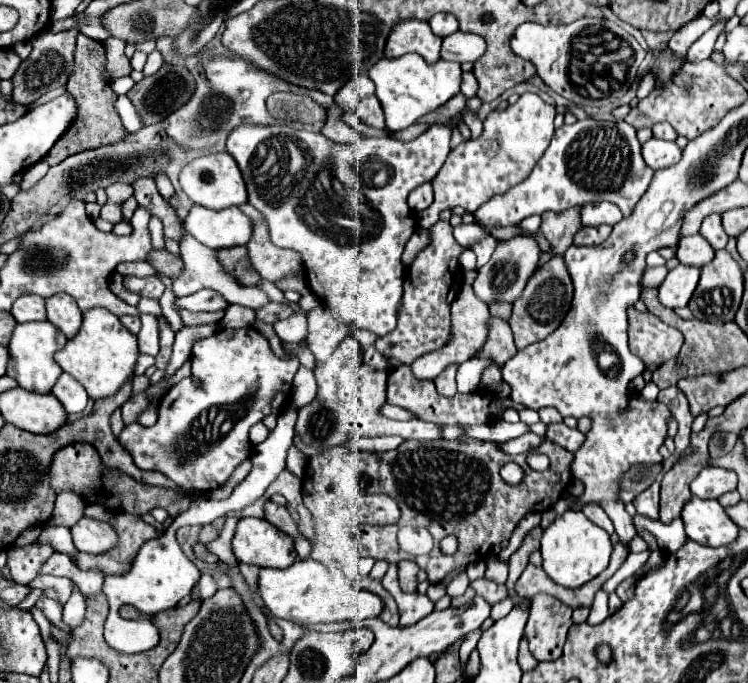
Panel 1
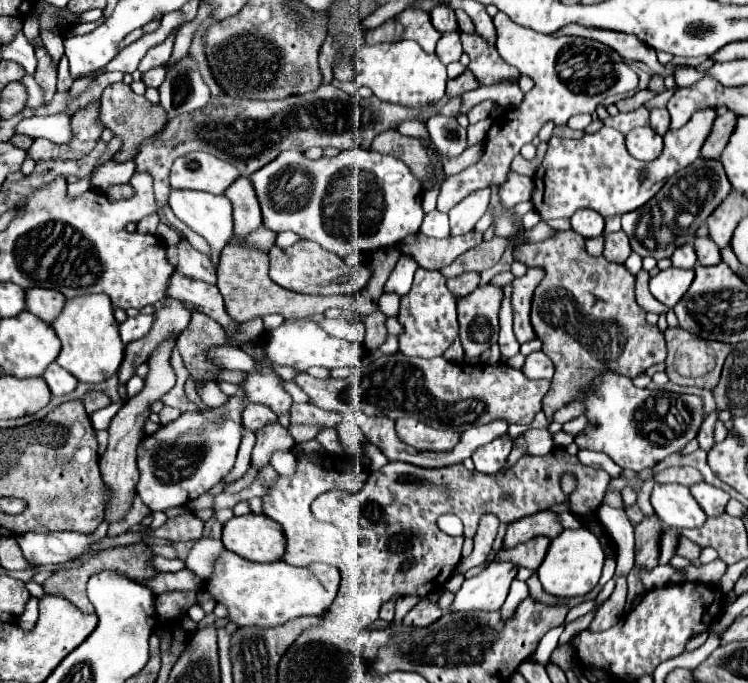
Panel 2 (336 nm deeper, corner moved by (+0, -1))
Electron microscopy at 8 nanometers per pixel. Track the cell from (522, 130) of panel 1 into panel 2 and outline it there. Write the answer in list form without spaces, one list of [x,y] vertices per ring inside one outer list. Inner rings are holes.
[[[578,114],[571,117],[567,125],[573,130],[584,130],[592,122],[592,117],[589,114]]]

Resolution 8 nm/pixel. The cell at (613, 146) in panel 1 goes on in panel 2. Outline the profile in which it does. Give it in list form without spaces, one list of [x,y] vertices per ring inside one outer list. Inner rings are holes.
[[[705,107],[693,113],[689,123],[667,131],[663,137],[665,149],[655,161],[637,161],[625,147],[625,135],[613,127],[603,127],[593,135],[581,139],[551,137],[541,167],[535,173],[535,189],[531,193],[533,209],[541,221],[571,217],[579,209],[593,209],[603,217],[623,215],[645,205],[673,173],[681,171],[699,157],[699,151],[709,137],[717,111]]]

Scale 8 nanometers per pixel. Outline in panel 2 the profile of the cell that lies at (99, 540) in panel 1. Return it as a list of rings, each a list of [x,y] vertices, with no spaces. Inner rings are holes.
[[[103,521],[93,533],[25,533],[17,537],[25,559],[33,565],[65,563],[77,559],[91,545],[99,543],[107,535],[107,521]]]

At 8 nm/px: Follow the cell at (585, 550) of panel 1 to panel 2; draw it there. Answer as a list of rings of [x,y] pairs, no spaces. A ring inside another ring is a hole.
[[[579,527],[575,531],[565,529],[561,535],[557,535],[551,541],[545,561],[537,569],[537,575],[539,575],[539,581],[545,587],[545,591],[555,597],[585,595],[597,585],[597,581],[601,577],[603,561],[605,561],[605,551],[603,551],[603,545],[595,533],[591,533],[585,527]]]

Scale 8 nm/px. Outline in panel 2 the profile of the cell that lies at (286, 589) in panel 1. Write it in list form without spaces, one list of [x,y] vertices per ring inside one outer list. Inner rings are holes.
[[[223,551],[217,559],[213,575],[205,583],[205,589],[229,609],[229,617],[239,627],[277,627],[303,615],[321,617],[333,603],[339,589],[339,571],[325,563],[313,563],[309,567],[293,567],[285,561],[253,563],[237,553]]]

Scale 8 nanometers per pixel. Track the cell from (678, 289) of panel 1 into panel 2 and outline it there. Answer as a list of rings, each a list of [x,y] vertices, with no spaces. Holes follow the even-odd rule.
[[[669,267],[665,271],[659,271],[651,283],[649,289],[657,301],[661,301],[667,307],[675,307],[679,299],[687,293],[689,285],[693,283],[695,271],[693,269],[675,269]]]

